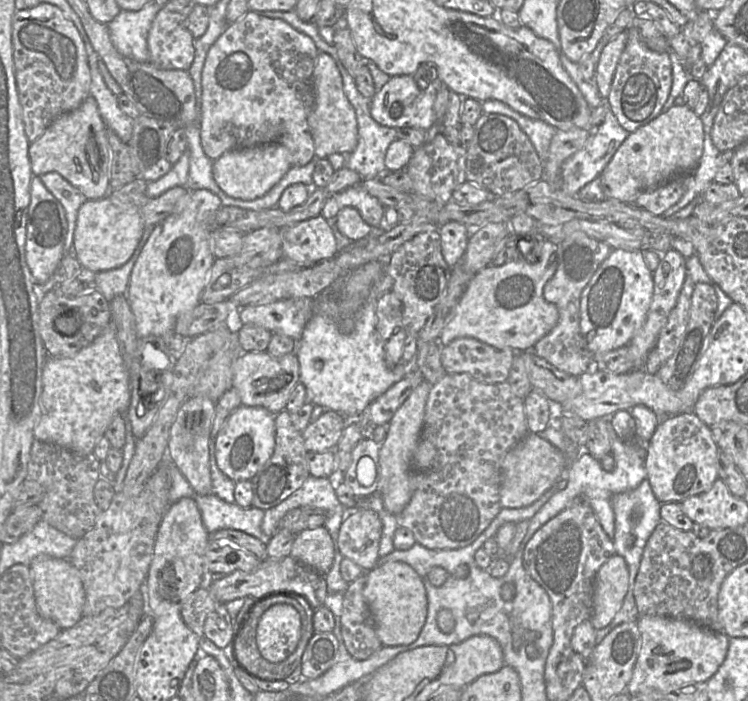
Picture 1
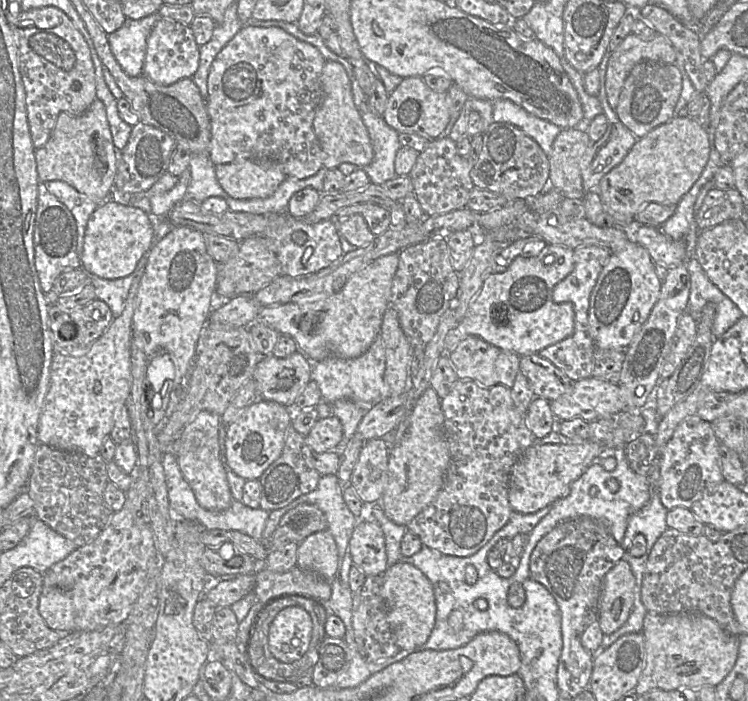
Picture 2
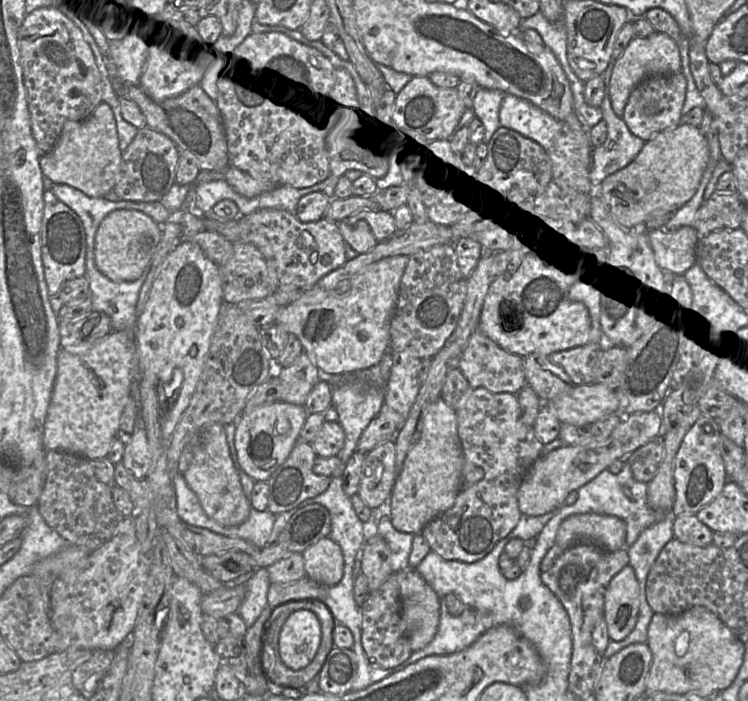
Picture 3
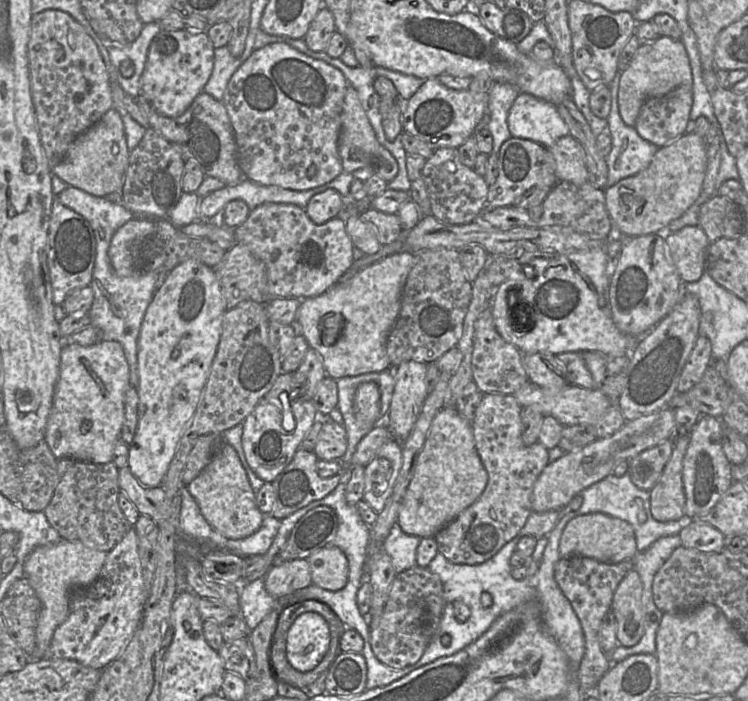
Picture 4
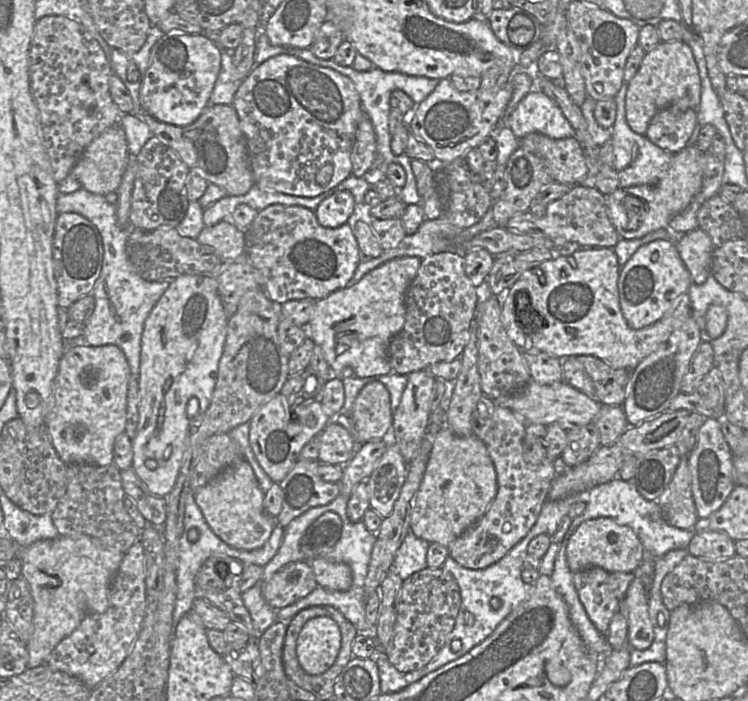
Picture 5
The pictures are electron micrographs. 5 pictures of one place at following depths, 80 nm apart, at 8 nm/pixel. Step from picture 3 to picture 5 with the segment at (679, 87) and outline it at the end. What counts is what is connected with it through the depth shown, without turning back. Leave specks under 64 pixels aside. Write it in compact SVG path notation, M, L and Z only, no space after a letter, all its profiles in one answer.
M670 105L656 112L645 136L658 147L677 153L687 145L697 125L694 109Z

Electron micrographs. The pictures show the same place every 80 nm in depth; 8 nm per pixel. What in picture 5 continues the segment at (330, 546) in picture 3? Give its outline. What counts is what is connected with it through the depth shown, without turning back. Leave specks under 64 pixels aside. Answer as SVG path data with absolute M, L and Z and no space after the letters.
M319 556L313 558L310 565L319 586L333 591L345 591L350 588L352 572L347 564Z

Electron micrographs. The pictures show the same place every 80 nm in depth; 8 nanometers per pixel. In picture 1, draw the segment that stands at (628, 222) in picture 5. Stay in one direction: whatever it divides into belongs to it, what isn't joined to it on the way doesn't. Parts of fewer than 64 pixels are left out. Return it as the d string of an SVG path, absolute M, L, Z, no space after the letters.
M674 104L648 124L630 133L600 175L606 198L634 204L641 192L672 177L693 173L703 155L704 128L694 110Z

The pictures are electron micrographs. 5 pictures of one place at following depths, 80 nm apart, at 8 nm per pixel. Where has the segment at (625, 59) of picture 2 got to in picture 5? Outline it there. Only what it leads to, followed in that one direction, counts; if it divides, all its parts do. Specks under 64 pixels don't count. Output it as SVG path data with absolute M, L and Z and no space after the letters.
M682 40L660 43L646 52L635 76L629 81L626 97L626 121L638 134L645 135L656 112L670 105L697 111L701 99L701 79L691 48Z

